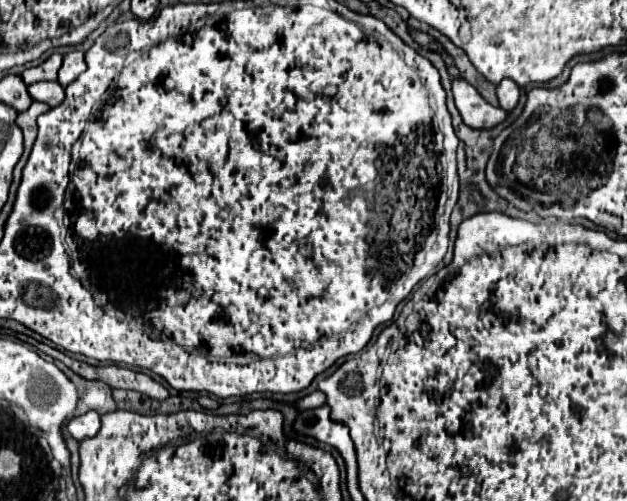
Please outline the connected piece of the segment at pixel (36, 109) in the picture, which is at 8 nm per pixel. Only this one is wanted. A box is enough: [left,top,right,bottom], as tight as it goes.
[16,101,50,149]

